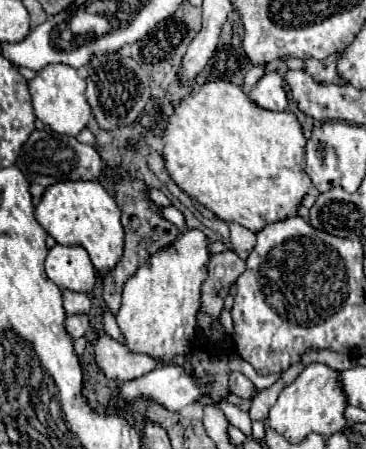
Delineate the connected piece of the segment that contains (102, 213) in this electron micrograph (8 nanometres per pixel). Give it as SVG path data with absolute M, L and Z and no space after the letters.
M61 181L55 185L49 185L45 193L41 195L41 203L35 207L35 217L43 225L43 229L61 245L83 245L99 273L103 269L111 269L115 261L119 261L123 253L123 225L121 225L121 211L115 203L115 199L105 191L105 187L95 181Z

